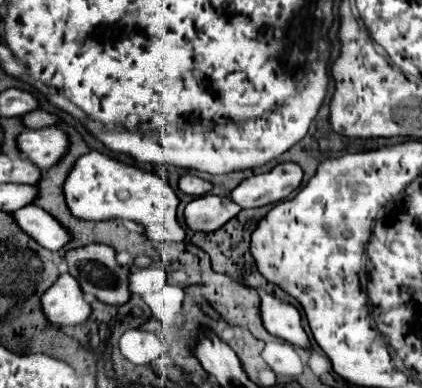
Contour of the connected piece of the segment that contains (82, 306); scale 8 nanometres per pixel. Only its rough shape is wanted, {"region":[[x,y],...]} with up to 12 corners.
{"region":[[70,273],[42,295],[54,325],[78,325],[90,305]]}

